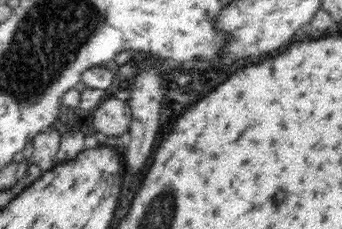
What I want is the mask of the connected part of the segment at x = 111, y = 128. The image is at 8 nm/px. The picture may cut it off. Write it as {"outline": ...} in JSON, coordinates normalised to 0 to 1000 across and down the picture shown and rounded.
{"outline":[[[313,424],[292,459],[287,485],[269,485],[269,537],[281,572],[298,590],[368,590],[380,563],[383,467],[371,432]]]}

